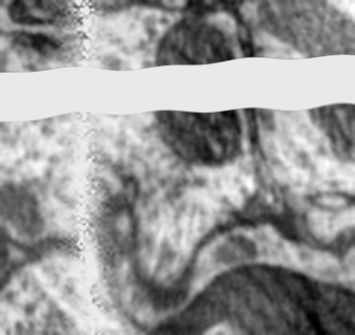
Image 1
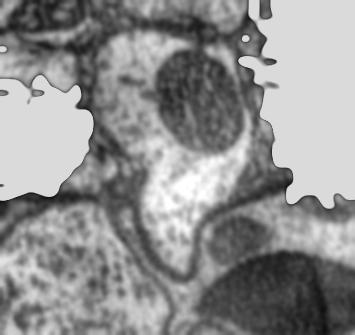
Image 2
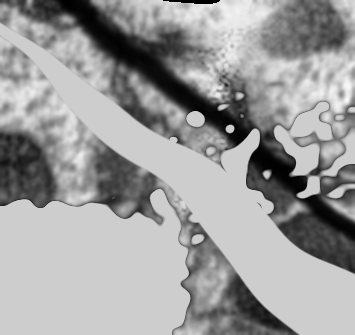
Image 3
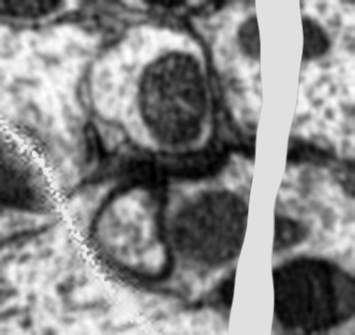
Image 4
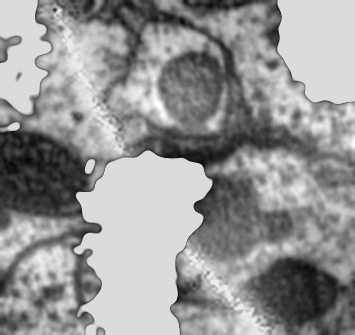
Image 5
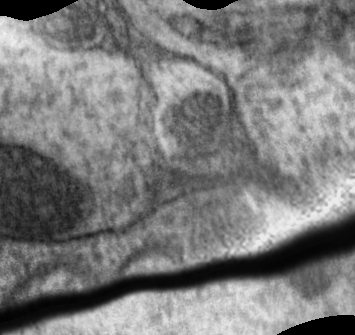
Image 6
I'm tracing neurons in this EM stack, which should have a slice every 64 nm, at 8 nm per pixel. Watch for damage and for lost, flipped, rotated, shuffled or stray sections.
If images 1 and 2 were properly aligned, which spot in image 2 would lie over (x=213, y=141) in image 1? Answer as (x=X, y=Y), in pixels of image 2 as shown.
(x=215, y=126)

